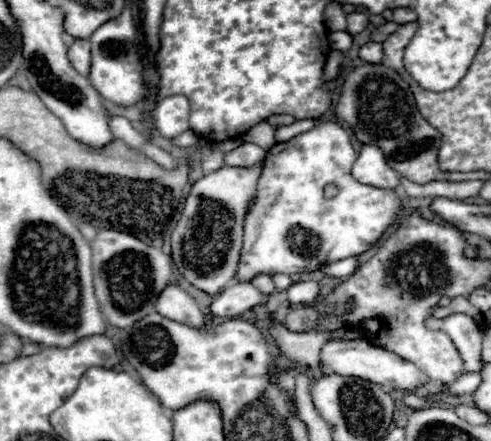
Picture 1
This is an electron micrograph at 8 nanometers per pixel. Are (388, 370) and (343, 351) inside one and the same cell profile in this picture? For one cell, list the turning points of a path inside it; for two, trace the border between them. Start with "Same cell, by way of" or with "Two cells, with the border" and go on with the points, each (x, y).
Same cell, by way of (367, 359)

